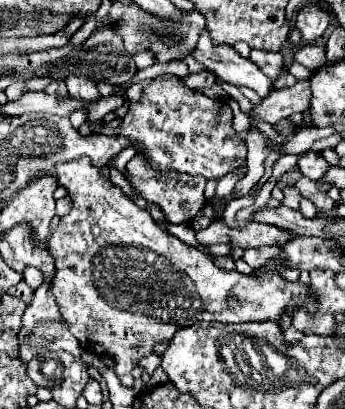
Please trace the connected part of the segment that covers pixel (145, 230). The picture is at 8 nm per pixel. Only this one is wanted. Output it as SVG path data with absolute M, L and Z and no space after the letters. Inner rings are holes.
M89 157L59 163L55 165L55 171L57 183L71 195L73 209L59 221L49 243L49 253L55 257L57 265L57 273L51 281L51 291L59 301L59 309L69 325L69 331L83 345L83 349L115 359L115 375L119 377L123 387L133 385L131 369L143 355L151 353L151 347L155 343L169 341L177 329L189 327L193 321L279 323L283 315L289 315L293 319L295 309L307 309L307 313L315 313L315 309L319 307L315 295L301 281L293 283L273 273L267 273L267 277L251 277L239 271L219 269L211 261L209 253L185 245L177 237L167 235L163 229L159 229L149 211L133 205L133 201L117 185L101 175L99 167L91 165ZM229 295L235 297L239 305L227 305Z

